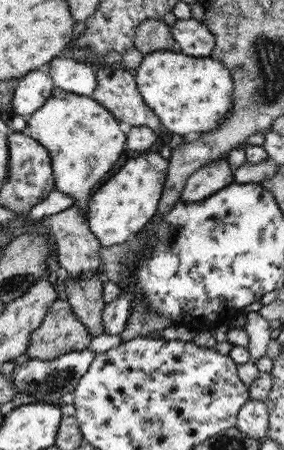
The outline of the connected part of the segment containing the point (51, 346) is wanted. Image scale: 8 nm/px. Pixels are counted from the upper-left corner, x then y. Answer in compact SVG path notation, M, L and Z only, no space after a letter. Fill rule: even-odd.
M59 298L49 308L44 323L34 331L32 343L29 345L26 355L42 361L53 360L54 358L70 353L82 351L90 345L90 330L85 322L82 322L73 310L73 306L65 298Z

